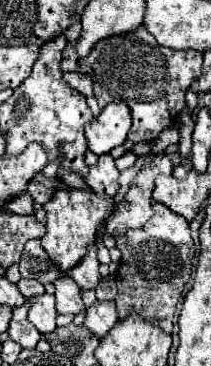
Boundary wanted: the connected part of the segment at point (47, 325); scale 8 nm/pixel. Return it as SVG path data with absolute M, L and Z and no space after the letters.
M43 293L43 295L37 295L37 297L31 297L29 299L29 313L27 313L27 319L37 327L39 333L51 333L55 331L55 317L57 317L57 311L55 311L55 297L49 295L49 293Z

